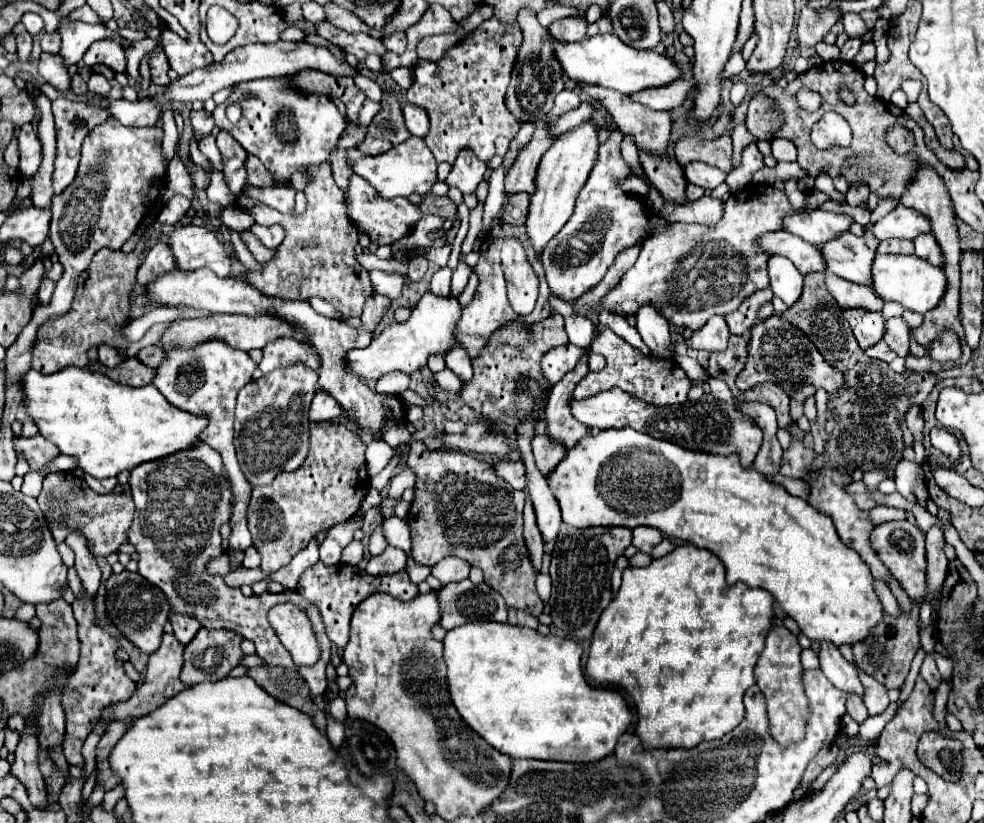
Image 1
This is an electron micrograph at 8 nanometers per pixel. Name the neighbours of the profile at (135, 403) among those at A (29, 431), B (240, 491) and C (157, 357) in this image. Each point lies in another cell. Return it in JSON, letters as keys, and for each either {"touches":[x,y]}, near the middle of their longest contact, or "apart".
{"A":{"touches":[30,418]},"B":{"touches":[181,409]},"C":"apart"}

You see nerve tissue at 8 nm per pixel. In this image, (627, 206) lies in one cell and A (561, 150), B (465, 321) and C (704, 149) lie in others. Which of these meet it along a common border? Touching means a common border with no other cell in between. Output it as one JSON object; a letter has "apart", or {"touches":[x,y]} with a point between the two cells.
{"A":{"touches":[575,199]},"B":{"touches":[544,274]},"C":"apart"}

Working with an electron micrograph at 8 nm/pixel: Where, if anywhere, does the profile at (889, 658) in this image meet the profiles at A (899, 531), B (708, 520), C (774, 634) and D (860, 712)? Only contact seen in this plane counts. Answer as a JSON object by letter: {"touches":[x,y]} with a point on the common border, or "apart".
{"A":{"touches":[916,599]},"B":{"touches":[869,630]},"C":"apart","D":"apart"}

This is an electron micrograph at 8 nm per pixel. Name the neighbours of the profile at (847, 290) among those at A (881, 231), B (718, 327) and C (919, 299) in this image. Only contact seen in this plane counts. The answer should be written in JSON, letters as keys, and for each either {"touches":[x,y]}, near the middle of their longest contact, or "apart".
{"A":"apart","B":"apart","C":{"touches":[877,293]}}

